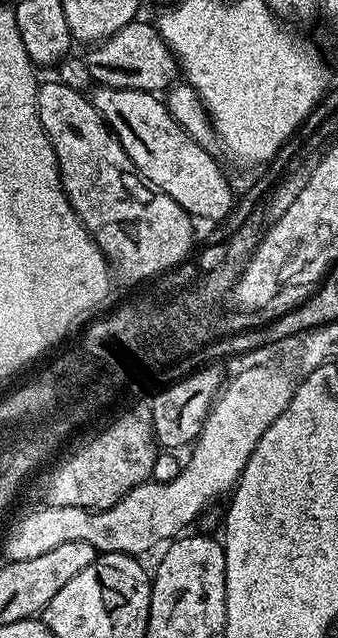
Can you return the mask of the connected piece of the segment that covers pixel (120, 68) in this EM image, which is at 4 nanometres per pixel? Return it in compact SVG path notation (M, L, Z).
M141 21L127 23L123 28L119 28L119 32L90 45L86 49L89 51L84 51L83 57L94 83L113 88L146 90L149 94L164 92L173 85L179 74L173 49L161 39L161 34L152 21Z

